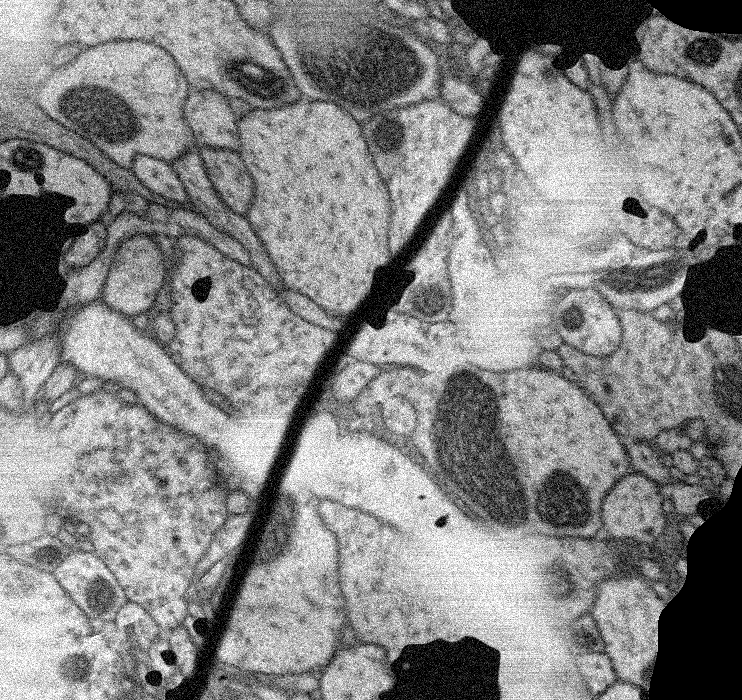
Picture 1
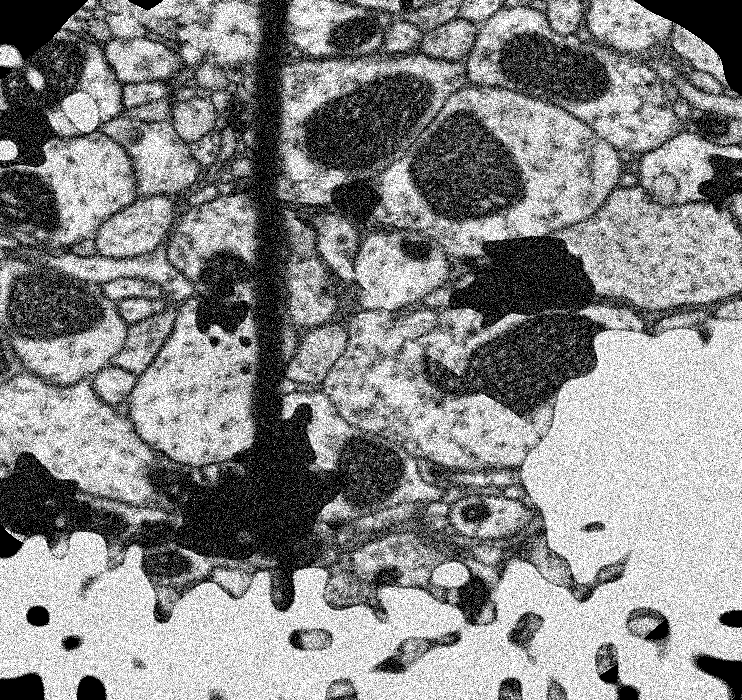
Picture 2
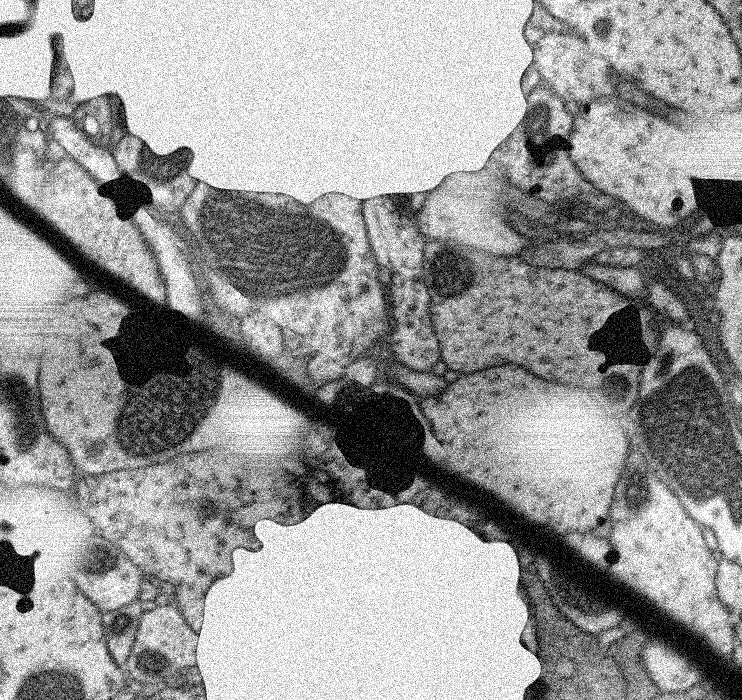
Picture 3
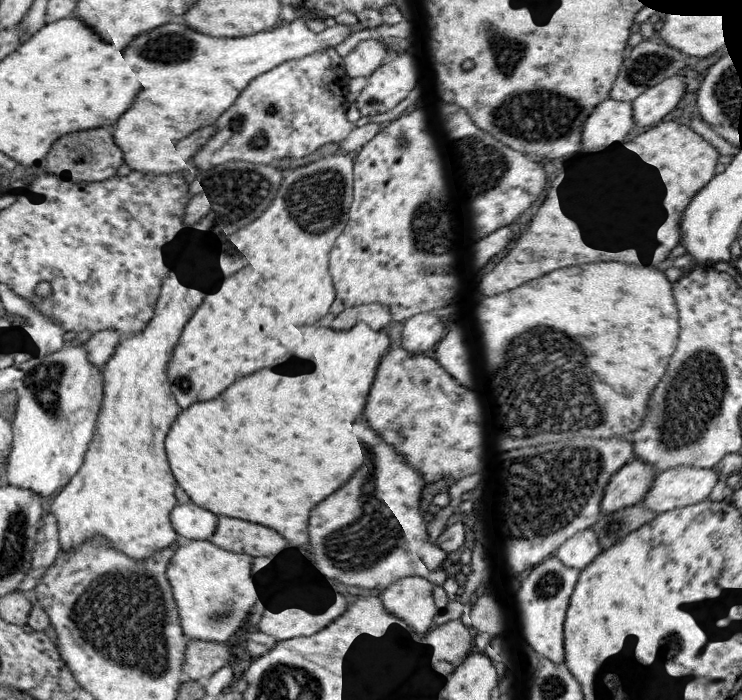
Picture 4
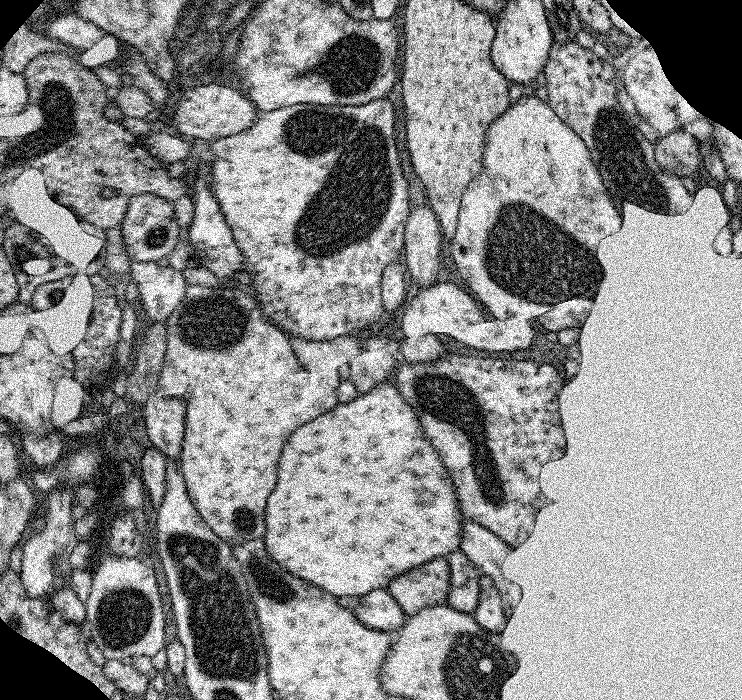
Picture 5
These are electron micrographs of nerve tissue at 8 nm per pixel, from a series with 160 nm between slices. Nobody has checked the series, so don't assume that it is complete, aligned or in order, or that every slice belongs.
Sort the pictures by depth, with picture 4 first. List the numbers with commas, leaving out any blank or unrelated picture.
4, 2, 5, 3, 1

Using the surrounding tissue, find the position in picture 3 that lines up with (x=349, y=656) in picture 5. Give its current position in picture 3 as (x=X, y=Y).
(x=634, y=567)

